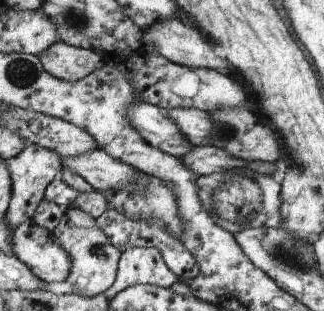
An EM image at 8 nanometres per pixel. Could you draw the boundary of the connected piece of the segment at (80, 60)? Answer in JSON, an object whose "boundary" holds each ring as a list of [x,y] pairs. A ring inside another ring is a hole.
{"boundary":[[[57,42],[43,52],[40,60],[53,77],[79,81],[103,66],[101,56],[94,51]]]}

